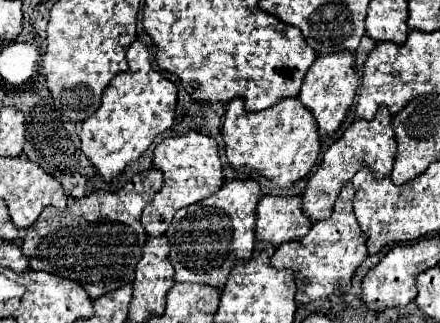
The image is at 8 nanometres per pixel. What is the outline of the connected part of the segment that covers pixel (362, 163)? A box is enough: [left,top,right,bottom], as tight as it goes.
[303,106,397,222]

